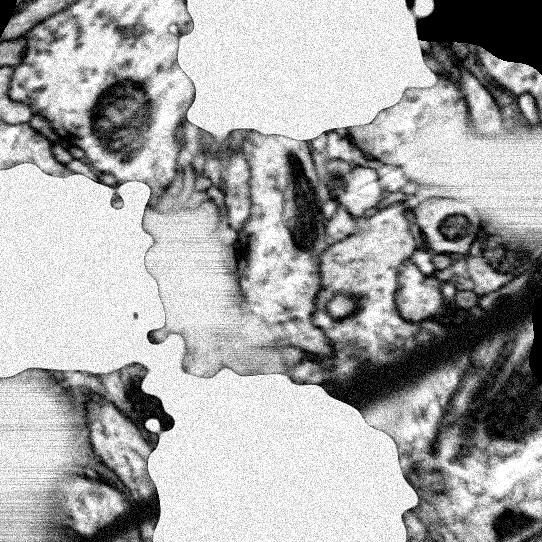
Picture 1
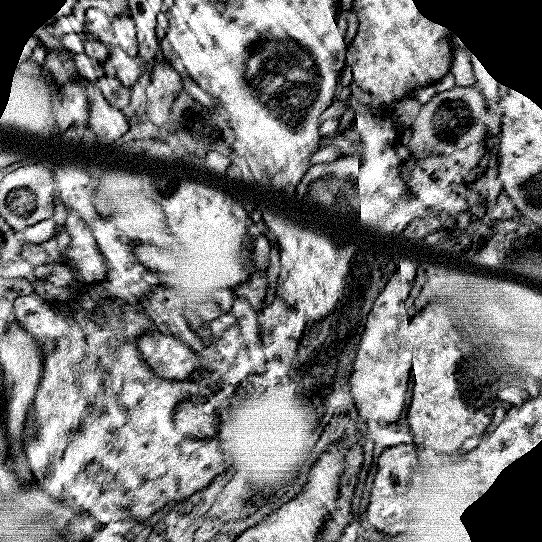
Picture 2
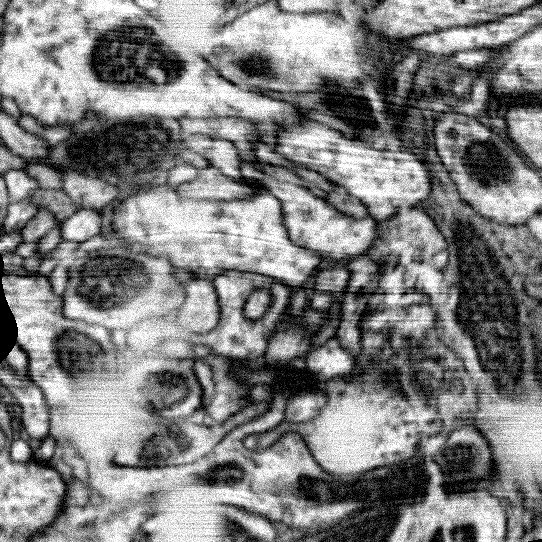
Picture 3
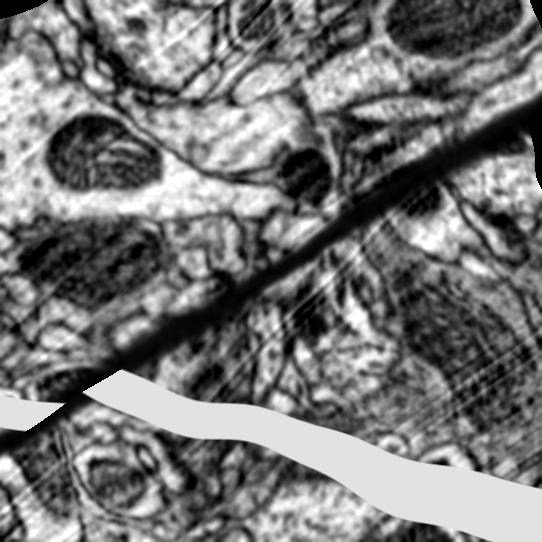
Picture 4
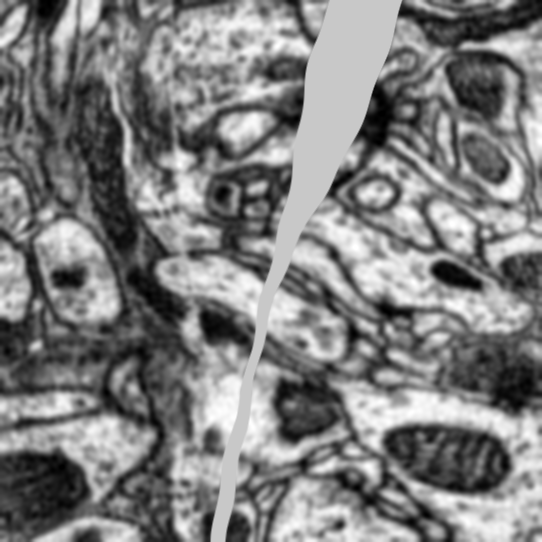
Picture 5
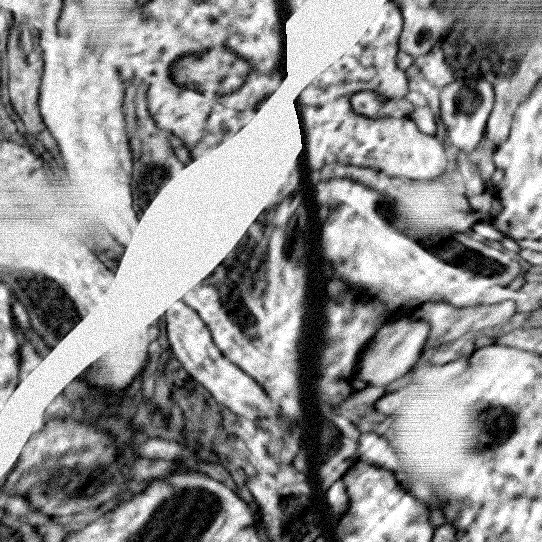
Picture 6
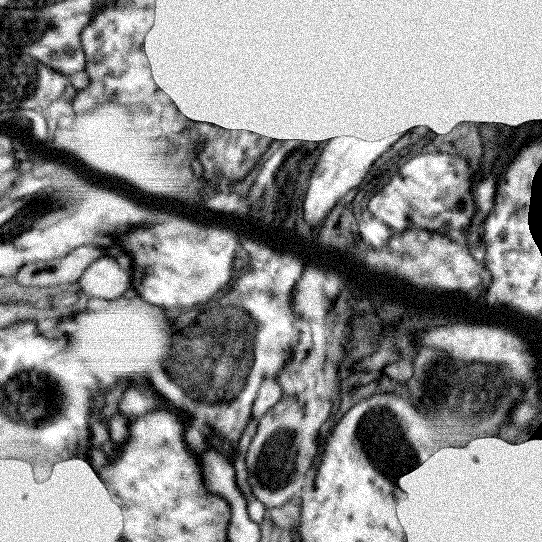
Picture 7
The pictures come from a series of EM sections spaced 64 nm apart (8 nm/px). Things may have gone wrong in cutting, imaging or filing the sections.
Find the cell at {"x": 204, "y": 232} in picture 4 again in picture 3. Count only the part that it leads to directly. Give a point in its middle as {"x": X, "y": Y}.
{"x": 239, "y": 131}

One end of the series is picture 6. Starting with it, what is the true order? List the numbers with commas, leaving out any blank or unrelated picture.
6, 7, 1, 2, 5, 3, 4

